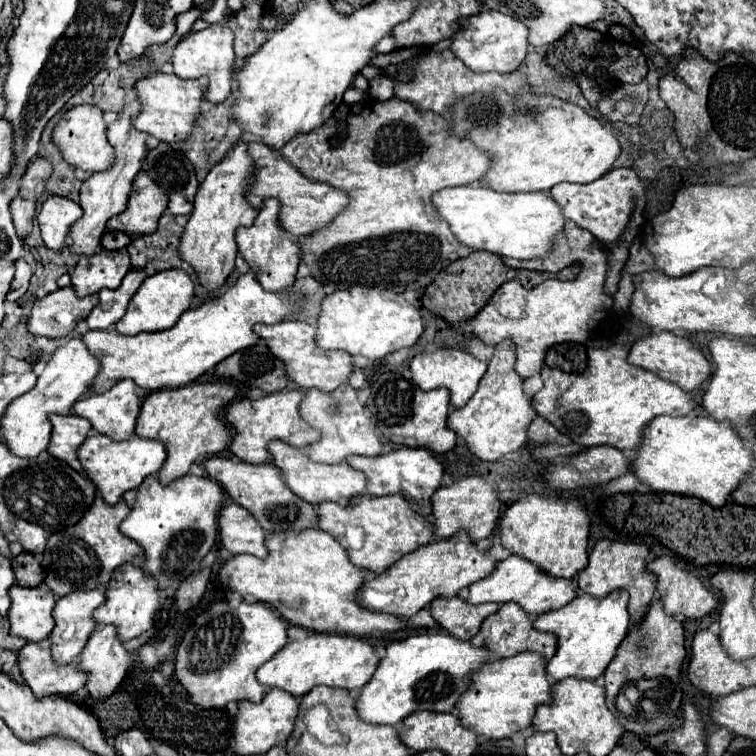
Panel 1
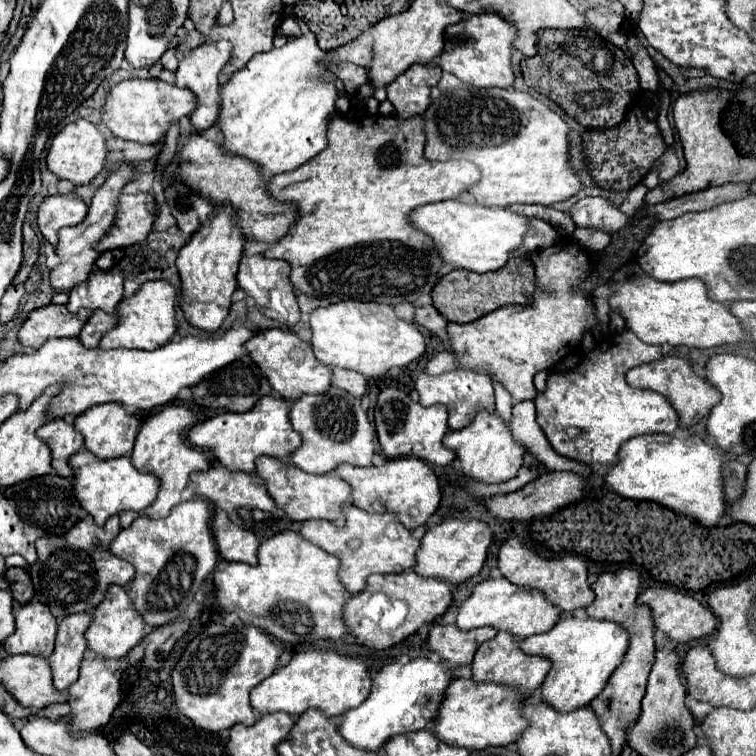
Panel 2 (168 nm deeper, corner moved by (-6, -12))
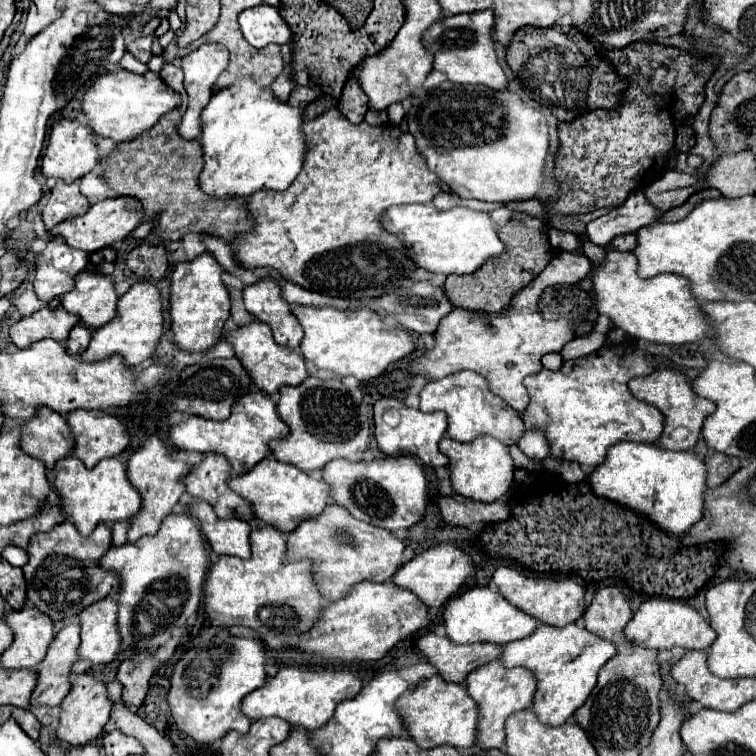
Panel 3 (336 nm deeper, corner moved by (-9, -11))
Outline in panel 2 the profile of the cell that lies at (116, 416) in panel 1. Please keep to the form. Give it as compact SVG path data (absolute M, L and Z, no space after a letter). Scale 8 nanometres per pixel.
M97 404L89 410L85 410L83 414L79 414L75 418L75 430L83 434L85 438L85 448L95 454L99 460L111 460L111 458L119 458L123 454L129 454L133 450L135 444L135 436L139 430L139 422L133 414L127 414L125 408L121 404Z

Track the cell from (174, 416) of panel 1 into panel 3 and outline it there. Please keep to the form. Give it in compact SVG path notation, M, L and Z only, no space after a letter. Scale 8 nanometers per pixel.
M154 433L144 447L140 447L128 461L128 479L132 481L134 487L138 487L140 495L142 495L142 509L136 517L132 517L132 525L128 529L128 541L136 541L144 535L156 535L156 531L160 529L160 523L166 515L172 513L172 507L178 503L180 495L186 491L182 477L190 473L190 465L174 459L172 457L172 449L164 443L164 439Z

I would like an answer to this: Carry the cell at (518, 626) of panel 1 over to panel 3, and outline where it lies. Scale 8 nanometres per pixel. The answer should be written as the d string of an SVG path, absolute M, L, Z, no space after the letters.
M500 659L488 661L486 665L478 667L466 677L466 689L470 697L480 705L480 727L478 727L478 745L480 747L502 747L504 745L504 723L506 717L532 707L534 691L536 691L536 677L530 669L526 667L514 667L506 669Z

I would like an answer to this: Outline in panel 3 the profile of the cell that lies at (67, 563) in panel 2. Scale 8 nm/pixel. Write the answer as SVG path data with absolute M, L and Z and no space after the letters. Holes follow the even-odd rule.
M72 521L56 525L50 533L36 533L28 545L30 561L22 567L28 583L28 601L54 621L60 621L76 617L80 611L108 595L118 595L120 575L100 567L100 555L110 547L110 537L112 529L106 523L100 523L92 535L84 537L76 531ZM96 545L100 549L96 549Z

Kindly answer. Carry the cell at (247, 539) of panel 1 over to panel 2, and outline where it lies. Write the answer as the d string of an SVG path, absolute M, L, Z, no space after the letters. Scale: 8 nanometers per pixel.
M219 508L213 510L211 518L211 532L219 550L219 556L229 562L245 562L255 566L257 564L257 548L259 540L247 528L233 524L225 512Z

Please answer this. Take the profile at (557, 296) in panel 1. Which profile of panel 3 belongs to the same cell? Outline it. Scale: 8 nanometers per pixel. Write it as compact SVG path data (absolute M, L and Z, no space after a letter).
M558 253L550 259L546 269L526 285L520 295L514 297L512 307L504 313L490 315L490 313L476 313L464 309L452 309L440 321L436 331L436 345L434 349L426 351L424 357L410 363L410 373L424 373L428 379L442 379L450 373L458 373L464 369L472 369L484 375L490 383L490 389L500 395L514 411L522 413L528 403L530 395L524 387L524 377L542 371L540 359L546 353L558 353L566 343L574 339L572 321L568 317L558 317L554 321L546 321L538 313L538 301L546 287L562 285L562 283L578 283L590 273L590 261L584 253Z

